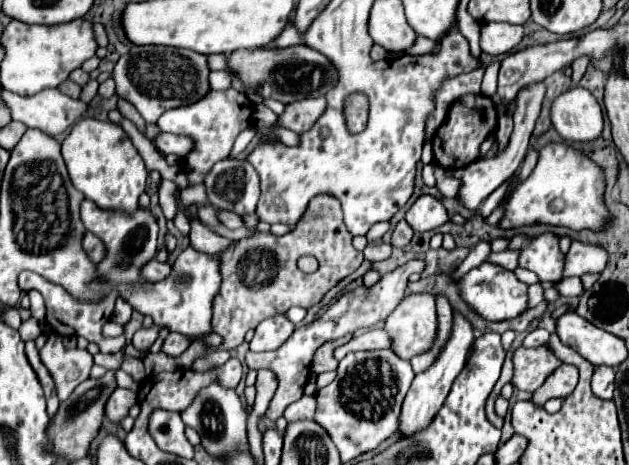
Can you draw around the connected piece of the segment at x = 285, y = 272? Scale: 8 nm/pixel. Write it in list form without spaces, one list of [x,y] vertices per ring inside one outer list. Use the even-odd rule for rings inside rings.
[[[315,197],[311,201],[311,205],[307,207],[307,213],[303,215],[303,219],[297,223],[295,231],[281,235],[281,237],[277,237],[273,233],[255,231],[251,237],[245,237],[241,241],[233,241],[225,251],[221,251],[217,255],[219,257],[219,271],[221,271],[221,289],[213,299],[213,321],[211,321],[213,331],[225,339],[221,349],[231,351],[231,349],[239,347],[249,329],[255,329],[267,317],[273,317],[277,313],[285,313],[293,305],[299,305],[305,309],[317,305],[331,287],[335,287],[341,279],[351,275],[363,263],[363,253],[351,245],[351,239],[353,239],[353,235],[347,233],[347,229],[343,225],[339,201],[335,201],[333,197]],[[301,255],[315,255],[319,261],[319,269],[311,275],[299,271],[297,259]],[[243,277],[273,277],[273,279],[269,283],[257,283],[253,279],[253,285],[245,285]]]

